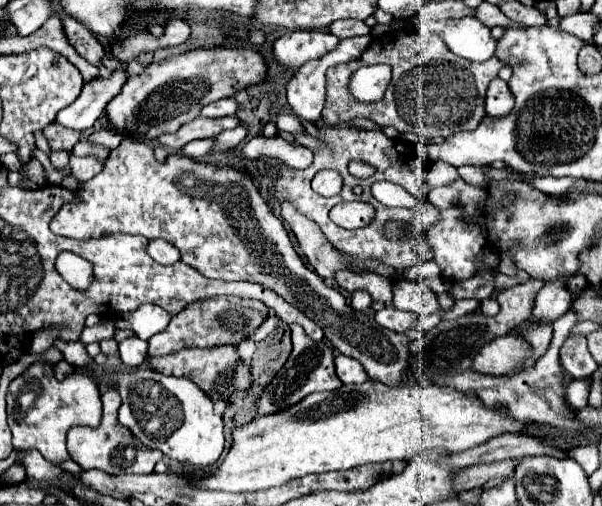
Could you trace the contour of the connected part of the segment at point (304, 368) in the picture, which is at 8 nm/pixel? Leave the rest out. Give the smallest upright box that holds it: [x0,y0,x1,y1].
[257,325,343,415]

